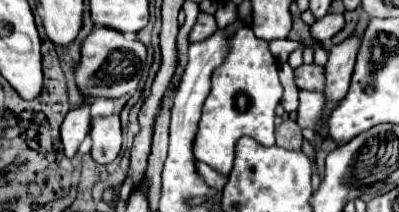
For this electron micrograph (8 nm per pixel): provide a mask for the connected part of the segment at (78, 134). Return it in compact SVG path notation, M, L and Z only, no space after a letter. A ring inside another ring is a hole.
M84 101L80 107L68 111L62 129L60 129L60 137L62 137L62 145L64 145L64 153L66 157L74 157L80 143L84 141L84 137L90 131L90 103Z

